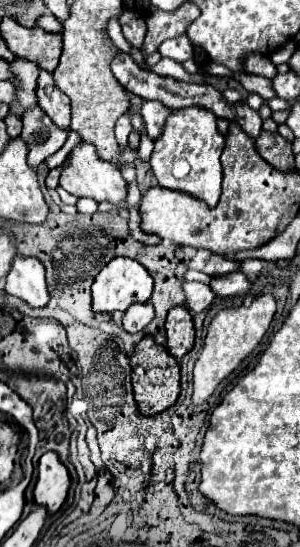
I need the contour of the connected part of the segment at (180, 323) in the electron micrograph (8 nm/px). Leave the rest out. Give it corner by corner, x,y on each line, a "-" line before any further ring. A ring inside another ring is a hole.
173,307
165,321
165,333
167,333
167,351
181,359
185,353
191,351
195,331
193,331
193,317
185,307

